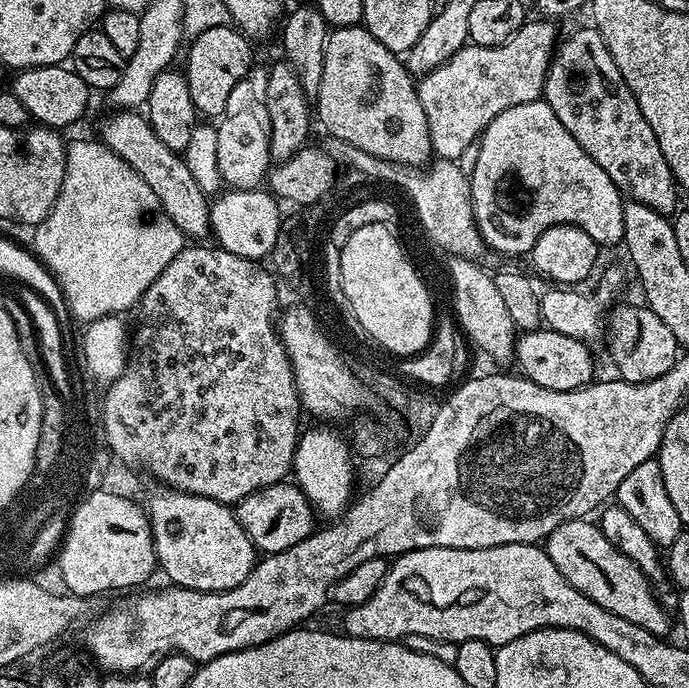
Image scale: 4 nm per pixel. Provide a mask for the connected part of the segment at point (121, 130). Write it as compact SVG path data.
M116 110L111 113L113 116L105 122L98 133L99 139L114 154L118 154L129 164L134 171L154 190L154 198L164 208L170 219L178 226L180 232L185 237L200 242L205 235L209 235L212 226L212 210L210 207L209 197L194 182L194 174L190 170L187 159L181 153L170 150L158 134L148 124L147 115L141 114L136 110Z

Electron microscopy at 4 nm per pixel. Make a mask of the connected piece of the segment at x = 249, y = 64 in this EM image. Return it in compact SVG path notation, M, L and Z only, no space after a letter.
M229 25L214 26L191 39L188 48L188 68L186 75L190 86L190 98L194 98L194 106L201 117L223 117L226 98L230 98L230 90L238 86L238 82L254 67L252 60L253 41L245 36L239 28Z

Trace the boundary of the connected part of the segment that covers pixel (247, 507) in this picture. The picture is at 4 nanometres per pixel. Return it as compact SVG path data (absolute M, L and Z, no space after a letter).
M292 482L271 484L258 490L242 498L240 503L235 505L234 511L250 542L264 554L290 550L290 546L298 546L302 538L312 535L314 531L314 509L309 504L306 494Z

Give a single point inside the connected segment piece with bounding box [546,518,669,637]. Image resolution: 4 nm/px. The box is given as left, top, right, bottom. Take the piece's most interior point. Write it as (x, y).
(587, 559)

